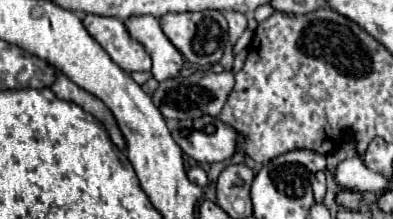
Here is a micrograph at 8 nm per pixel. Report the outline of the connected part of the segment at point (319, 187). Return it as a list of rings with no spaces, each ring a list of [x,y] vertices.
[[[318,171],[316,173],[316,181],[314,181],[314,199],[316,201],[322,201],[324,199],[324,193],[326,193],[326,177],[324,177],[324,171]]]

